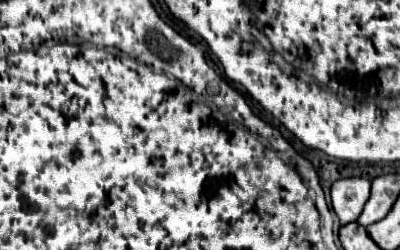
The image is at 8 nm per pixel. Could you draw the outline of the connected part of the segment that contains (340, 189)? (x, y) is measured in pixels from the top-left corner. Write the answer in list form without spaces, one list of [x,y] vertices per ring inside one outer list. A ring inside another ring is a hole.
[[[348,177],[348,179],[338,179],[332,185],[332,209],[338,215],[340,223],[352,223],[360,217],[364,203],[368,201],[370,195],[370,181],[362,177]]]

